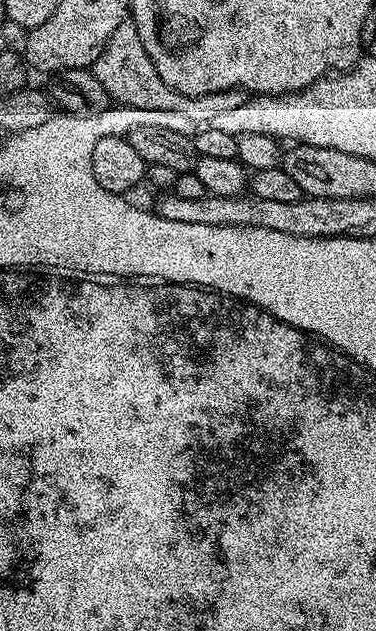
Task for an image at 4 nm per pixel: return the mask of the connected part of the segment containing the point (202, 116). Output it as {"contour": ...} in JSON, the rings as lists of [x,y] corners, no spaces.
{"contour":[[[125,19],[111,34],[107,46],[99,54],[92,69],[95,78],[107,90],[110,101],[117,106],[131,106],[139,110],[176,110],[193,120],[194,125],[209,126],[215,118],[219,118],[224,112],[228,112],[247,102],[250,93],[243,88],[232,88],[231,90],[219,90],[202,96],[188,96],[179,94],[163,78],[159,78],[159,70],[155,70],[155,62],[151,62],[151,54],[143,46],[139,38],[139,30],[133,25],[132,19]]]}

